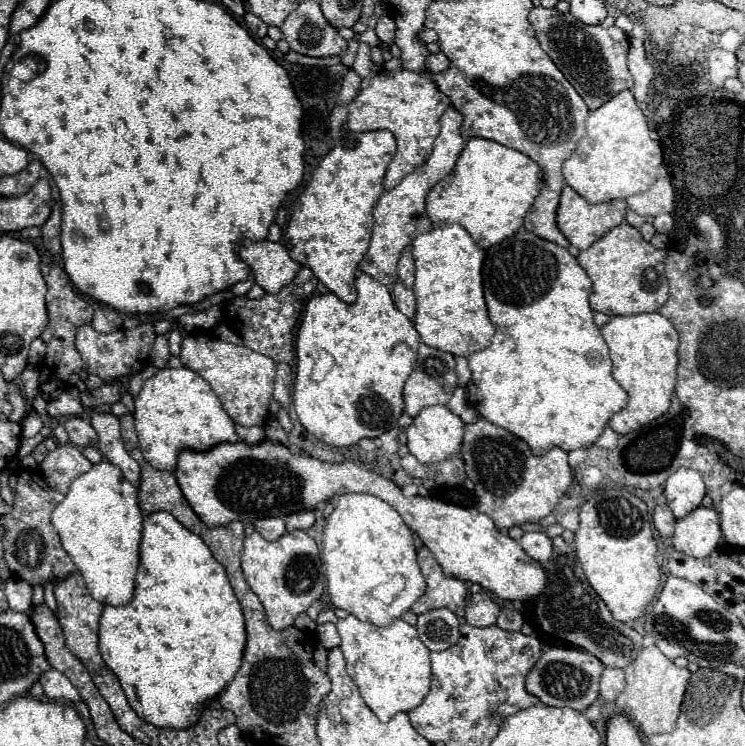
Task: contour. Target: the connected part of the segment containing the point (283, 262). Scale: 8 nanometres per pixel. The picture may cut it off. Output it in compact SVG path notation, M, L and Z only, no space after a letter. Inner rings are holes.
M245 240L241 244L239 258L251 268L255 284L259 284L265 292L279 292L287 282L295 278L301 268L289 258L287 250L279 242L269 240Z

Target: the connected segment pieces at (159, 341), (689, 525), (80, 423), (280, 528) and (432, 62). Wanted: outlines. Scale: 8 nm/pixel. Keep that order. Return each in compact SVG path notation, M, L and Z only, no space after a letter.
M157 336L155 338L155 350L151 350L149 362L155 364L157 368L163 368L163 366L167 366L169 356L171 356L171 352L169 352L169 340L165 340L165 336Z
M699 506L685 518L675 522L673 546L693 558L707 558L719 544L721 532L717 532L717 514L711 508Z
M69 416L65 420L65 430L75 446L83 448L83 446L91 446L97 442L97 432L93 430L93 426L79 416Z
M263 518L253 524L253 528L265 538L265 540L277 540L285 532L283 518Z
M437 52L437 54L429 54L425 58L425 70L429 74L437 74L437 72L443 72L445 68L449 66L449 58L443 54L443 52Z

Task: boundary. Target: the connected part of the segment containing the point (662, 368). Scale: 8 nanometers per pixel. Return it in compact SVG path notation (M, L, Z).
M645 312L645 314L635 314L635 316L611 316L609 322L601 328L601 336L607 342L609 354L613 360L611 376L629 394L627 404L617 414L611 416L607 426L611 426L617 434L627 434L627 432L633 432L633 430L653 422L655 418L659 418L667 412L673 390L675 390L675 382L677 382L675 368L678 365L679 335L675 332L673 324L667 318L663 318L659 312Z

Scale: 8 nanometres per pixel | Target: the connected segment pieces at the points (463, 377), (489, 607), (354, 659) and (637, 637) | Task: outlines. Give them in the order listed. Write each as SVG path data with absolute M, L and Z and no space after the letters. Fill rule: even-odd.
M457 356L455 360L457 360L457 384L459 386L465 386L471 380L471 370L467 366L467 358Z
M481 590L477 594L469 594L465 606L465 620L471 626L493 626L499 610L501 606L485 590Z
M345 616L337 622L337 630L347 660L347 674L357 684L365 704L381 722L391 720L399 712L409 712L423 702L431 686L431 660L429 650L417 638L413 626L395 620L389 628L379 628L361 622L355 616Z
M553 538L553 556L543 564L547 588L535 600L535 614L541 620L541 628L547 634L553 634L585 652L593 654L603 662L603 666L625 668L629 662L637 658L643 648L643 638L639 632L629 628L623 622L617 622L611 612L607 612L607 604L597 596L597 592L585 580L585 574L579 566L575 550L561 538Z

